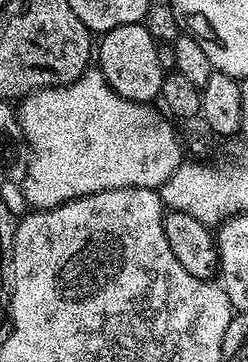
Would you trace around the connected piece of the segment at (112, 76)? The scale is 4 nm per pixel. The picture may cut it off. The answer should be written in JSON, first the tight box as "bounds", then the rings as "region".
{"bounds":[97,22,165,104],"region":[[[142,22],[117,26],[113,30],[102,33],[97,44],[97,67],[105,74],[109,86],[121,98],[138,104],[151,104],[163,91],[165,69],[161,66],[159,44],[149,34]]]}

